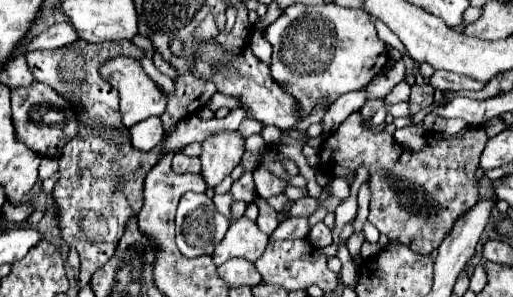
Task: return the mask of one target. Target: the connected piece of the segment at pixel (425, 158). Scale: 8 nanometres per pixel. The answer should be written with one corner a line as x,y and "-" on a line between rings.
355,113
323,141
319,165
321,171
331,177
345,177
349,185
355,181
355,169
365,165
371,189
369,223
389,239
399,239
419,255
429,255
441,245
459,215
469,209
465,203
479,199
479,181
475,179
475,171
485,143
485,129
469,125
457,135
431,131
425,135
423,149
413,151
399,145
387,131
365,131
361,115

